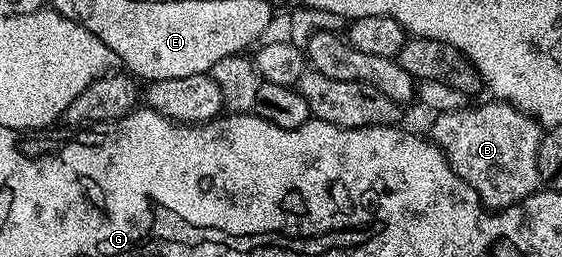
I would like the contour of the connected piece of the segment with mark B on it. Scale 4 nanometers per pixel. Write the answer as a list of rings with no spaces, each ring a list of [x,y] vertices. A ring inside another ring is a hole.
[[[488,101],[482,106],[469,104],[461,110],[438,113],[433,118],[431,141],[445,155],[449,167],[476,188],[486,207],[496,212],[537,193],[542,185],[537,153],[543,127],[510,102]]]

